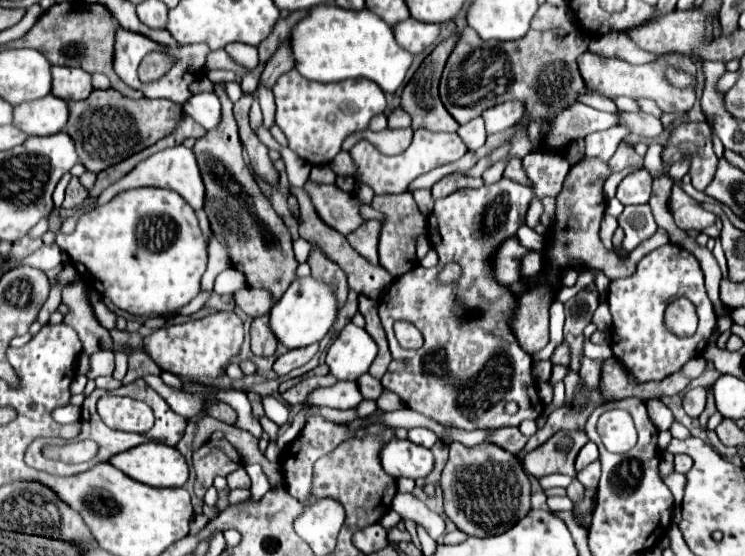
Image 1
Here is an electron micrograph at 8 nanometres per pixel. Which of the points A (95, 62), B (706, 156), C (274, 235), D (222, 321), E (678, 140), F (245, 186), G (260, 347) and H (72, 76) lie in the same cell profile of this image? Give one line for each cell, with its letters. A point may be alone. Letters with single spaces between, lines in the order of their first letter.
A
B E
C F
D
G
H

